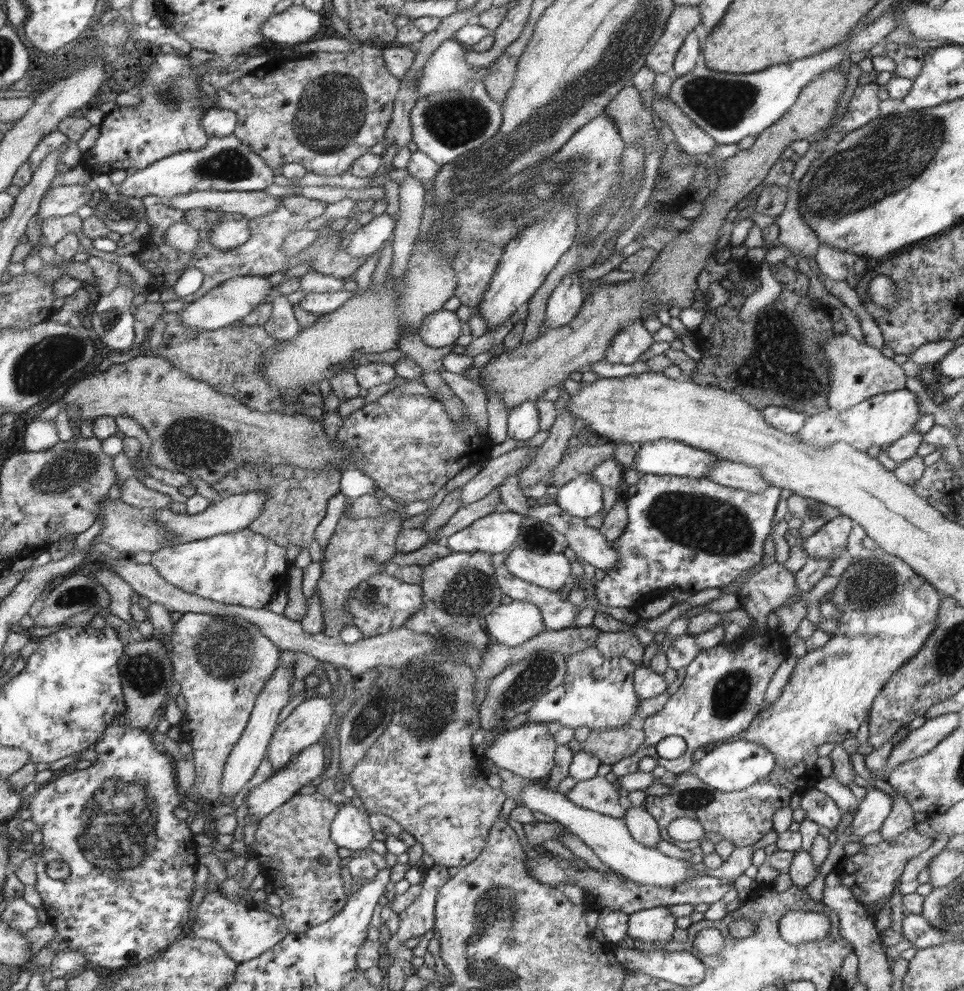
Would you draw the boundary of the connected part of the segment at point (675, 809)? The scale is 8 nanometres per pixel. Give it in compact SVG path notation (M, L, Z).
M876 548L874 552L867 551L861 558L854 558L854 563L847 568L846 571L840 576L840 583L832 589L832 597L830 598L829 603L835 604L837 608L837 622L838 622L838 631L836 635L830 636L830 641L820 649L813 649L809 651L806 655L798 659L795 668L793 669L787 684L784 686L784 692L780 694L780 698L776 700L773 704L770 704L770 708L765 712L760 712L757 717L751 722L751 725L744 729L740 734L737 734L731 740L745 740L748 742L753 742L764 747L767 751L770 751L775 756L775 767L773 771L766 777L761 778L758 782L752 784L748 788L744 789L744 792L730 792L732 798L722 798L719 790L714 790L713 787L704 784L694 773L682 773L677 775L676 781L670 785L671 789L668 794L664 796L650 796L647 795L643 808L646 809L646 812L649 812L650 815L654 817L654 820L658 823L660 829L660 838L662 840L676 845L680 849L698 851L698 846L684 846L684 842L675 842L667 832L667 826L676 818L691 818L692 820L697 820L704 827L704 839L711 842L714 845L717 845L722 841L730 841L734 847L746 847L754 845L760 839L764 838L764 835L768 834L770 830L773 830L772 827L772 816L778 808L786 806L790 803L790 797L794 792L803 793L808 789L813 789L815 784L818 782L820 776L819 773L815 770L815 762L819 755L817 754L817 747L824 742L832 743L842 743L846 738L852 738L856 736L860 724L864 720L869 720L870 710L872 704L878 694L884 688L884 685L890 680L890 677L898 670L904 663L908 662L919 650L924 648L924 642L926 638L932 634L932 630L936 628L936 620L938 620L938 614L940 612L940 604L944 598L942 595L936 591L936 588L933 588L925 579L922 579L922 576L914 573L912 568L908 567L901 558L888 555L885 551L882 551L879 548Z

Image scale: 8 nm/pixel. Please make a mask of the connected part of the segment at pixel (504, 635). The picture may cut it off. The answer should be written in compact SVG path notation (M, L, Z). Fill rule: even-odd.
M528 602L501 604L483 620L493 642L516 647L547 630L538 607Z

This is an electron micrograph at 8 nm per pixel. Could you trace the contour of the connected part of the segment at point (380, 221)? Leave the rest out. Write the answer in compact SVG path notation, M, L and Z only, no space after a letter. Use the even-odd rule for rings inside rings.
M388 214L375 216L373 220L362 226L356 233L351 235L351 239L345 246L345 251L351 256L367 259L373 256L377 250L382 248L384 241L390 240L390 236L395 231L397 220Z

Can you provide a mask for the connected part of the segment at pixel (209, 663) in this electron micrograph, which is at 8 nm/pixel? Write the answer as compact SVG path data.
M185 613L178 622L174 624L172 644L169 649L171 656L172 671L175 682L180 684L180 696L186 699L187 708L183 718L178 724L181 730L182 740L188 742L192 752L192 762L195 764L195 784L199 795L216 805L222 798L223 788L221 778L227 759L231 756L235 744L243 736L244 728L247 728L248 719L255 709L256 700L260 692L263 692L264 684L275 674L279 666L278 645L270 642L270 638L264 636L259 628L238 616L210 616L210 614Z

